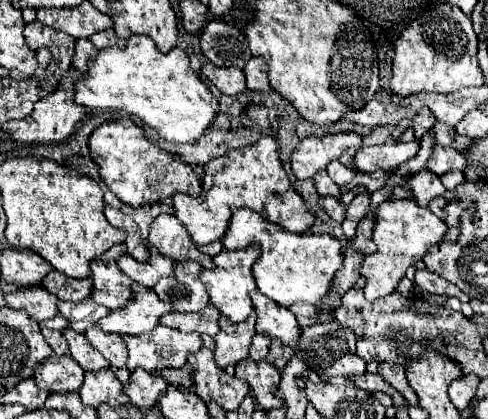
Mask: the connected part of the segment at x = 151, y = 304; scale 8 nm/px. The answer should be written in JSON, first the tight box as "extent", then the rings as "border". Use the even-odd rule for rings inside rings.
{"extent":[98,283,172,335],"border":[[[132,283],[132,299],[124,309],[116,309],[98,321],[100,329],[118,335],[142,335],[160,325],[160,317],[172,311],[172,303],[162,301],[152,289]]]}

